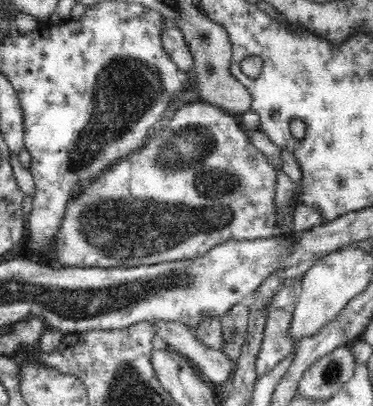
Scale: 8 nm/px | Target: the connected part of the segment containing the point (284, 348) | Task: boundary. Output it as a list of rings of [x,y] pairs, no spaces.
[[[293,306],[271,309],[266,315],[263,342],[255,361],[257,377],[271,372],[281,360],[287,358],[296,349],[296,344],[289,337]]]

